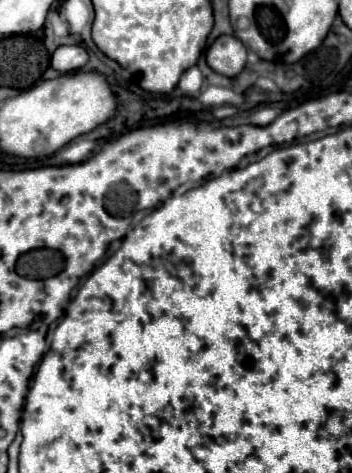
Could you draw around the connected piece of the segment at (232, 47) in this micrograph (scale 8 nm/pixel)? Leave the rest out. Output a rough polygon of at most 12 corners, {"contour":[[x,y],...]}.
{"contour":[[224,34],[206,52],[214,72],[232,78],[244,68],[246,46]]}

